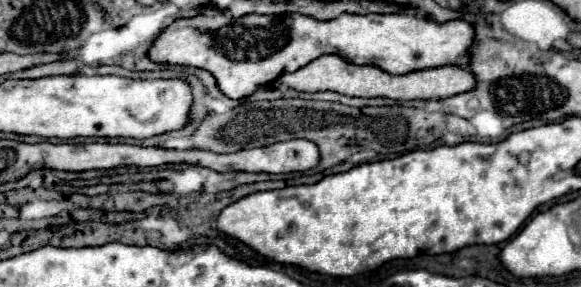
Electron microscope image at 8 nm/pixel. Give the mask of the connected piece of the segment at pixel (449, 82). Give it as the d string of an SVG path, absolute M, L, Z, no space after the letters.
M332 54L332 56L320 56L306 64L304 68L296 72L286 72L280 76L280 82L298 90L298 92L320 92L320 90L332 90L346 96L358 96L358 98L392 98L392 100L430 100L430 98L448 98L460 92L466 92L474 86L472 72L460 68L460 66L440 66L440 68L426 68L426 70L414 70L402 76L388 74L376 66L356 66L346 62L344 58Z

